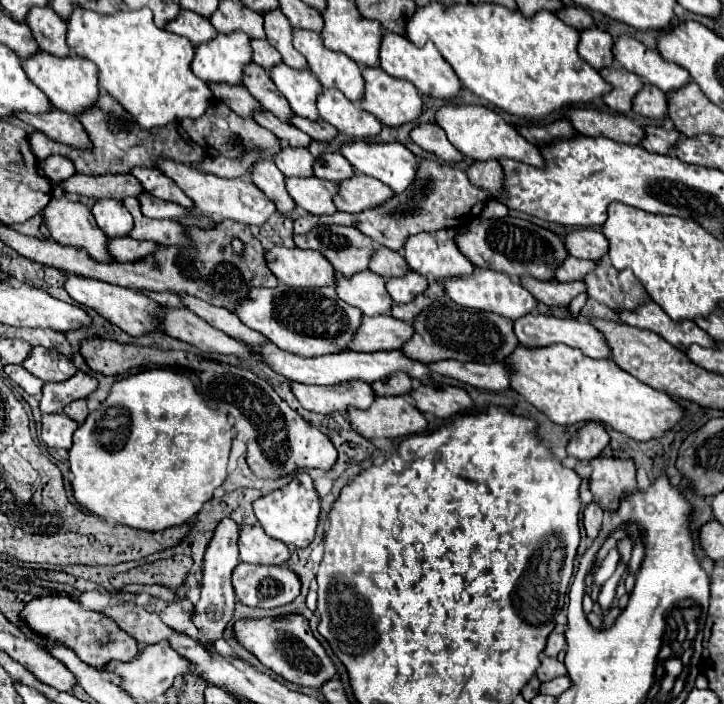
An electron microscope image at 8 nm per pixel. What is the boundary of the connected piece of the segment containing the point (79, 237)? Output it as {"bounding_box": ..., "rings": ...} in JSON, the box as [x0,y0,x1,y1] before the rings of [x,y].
{"bounding_box":[45,196,113,262],"rings":[[[69,196],[51,200],[45,208],[45,224],[51,238],[63,246],[85,250],[97,262],[113,262],[109,252],[109,238],[97,228],[93,214],[87,206]]]}

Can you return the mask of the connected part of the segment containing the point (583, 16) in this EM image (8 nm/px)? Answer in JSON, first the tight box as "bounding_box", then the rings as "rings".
{"bounding_box":[557,8,595,32],"rings":[[[563,8],[563,12],[557,12],[557,16],[559,16],[565,24],[573,26],[573,28],[579,30],[579,32],[581,32],[581,30],[589,30],[589,28],[595,26],[591,14],[589,14],[587,10],[583,10],[583,8]]]}

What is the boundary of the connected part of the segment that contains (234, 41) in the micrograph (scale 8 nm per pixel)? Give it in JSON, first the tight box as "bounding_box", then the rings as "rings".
{"bounding_box":[191,32,251,86],"rings":[[[233,32],[229,36],[219,34],[217,40],[197,46],[191,70],[207,84],[243,86],[245,66],[251,62],[251,38],[243,32]]]}

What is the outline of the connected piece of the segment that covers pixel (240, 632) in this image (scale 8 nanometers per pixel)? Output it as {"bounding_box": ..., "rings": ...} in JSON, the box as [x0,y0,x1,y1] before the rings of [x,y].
{"bounding_box":[233,614,337,688],"rings":[[[287,614],[281,618],[241,618],[235,622],[233,632],[237,642],[245,650],[257,656],[257,660],[265,668],[283,676],[287,682],[293,682],[297,686],[319,688],[325,680],[331,680],[337,674],[325,648],[313,636],[307,618],[301,614]]]}

